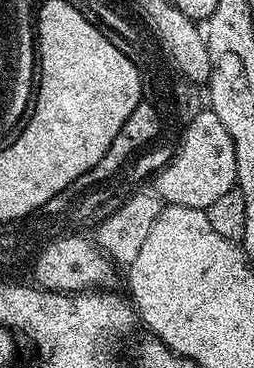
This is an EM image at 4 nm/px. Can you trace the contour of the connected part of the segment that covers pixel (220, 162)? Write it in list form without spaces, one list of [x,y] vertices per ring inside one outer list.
[[[202,109],[197,116],[194,114],[180,132],[176,147],[173,160],[169,159],[153,179],[157,180],[152,190],[162,204],[204,211],[211,205],[211,201],[216,201],[223,197],[223,193],[236,188],[234,145],[231,137],[227,137],[227,129],[223,129],[219,117],[215,117],[213,111]]]

